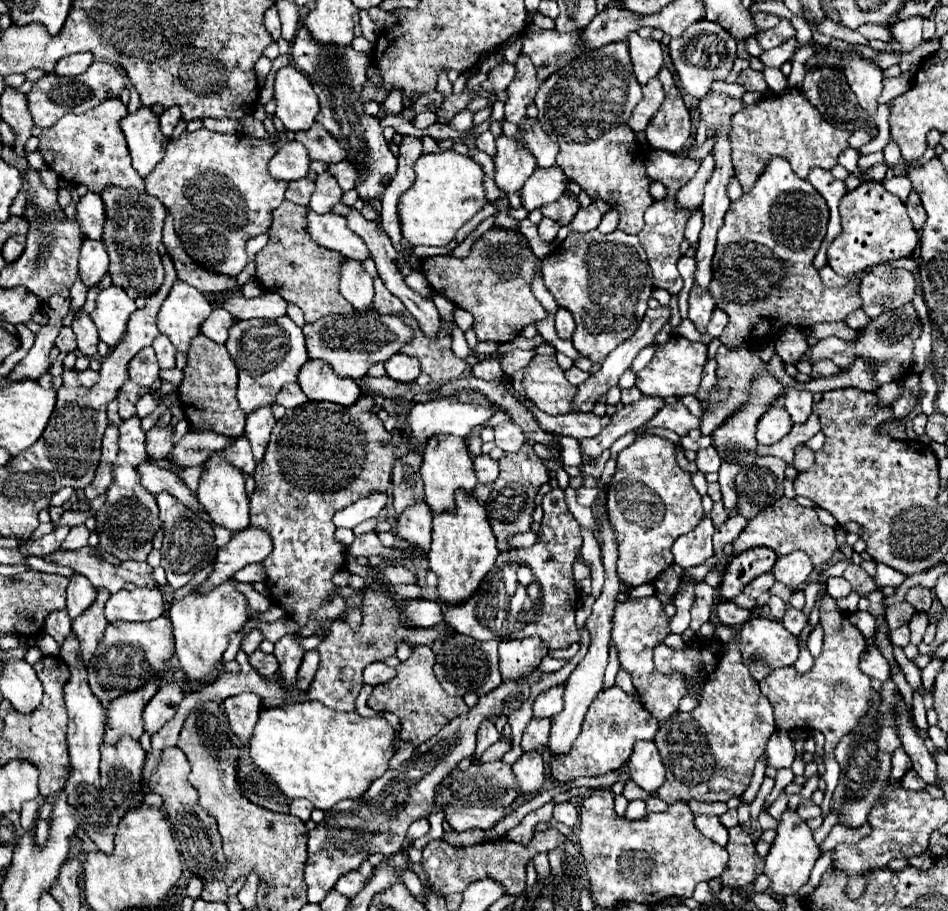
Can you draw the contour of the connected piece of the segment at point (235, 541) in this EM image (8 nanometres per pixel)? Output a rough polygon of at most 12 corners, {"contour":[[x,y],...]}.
{"contour":[[248,526],[218,550],[210,590],[272,552],[266,530]]}

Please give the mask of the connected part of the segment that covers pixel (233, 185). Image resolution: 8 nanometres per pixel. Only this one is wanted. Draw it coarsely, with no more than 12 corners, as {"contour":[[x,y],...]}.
{"contour":[[196,130],[144,178],[184,250],[236,278],[286,182],[272,142]]}

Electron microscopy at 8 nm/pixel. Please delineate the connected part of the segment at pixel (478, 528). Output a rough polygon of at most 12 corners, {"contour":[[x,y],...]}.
{"contour":[[456,492],[434,514],[430,570],[458,604],[492,570],[498,546],[486,504]]}

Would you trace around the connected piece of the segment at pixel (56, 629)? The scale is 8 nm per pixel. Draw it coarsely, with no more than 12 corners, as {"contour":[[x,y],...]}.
{"contour":[[54,610],[44,622],[44,632],[58,644],[72,628],[66,610]]}

